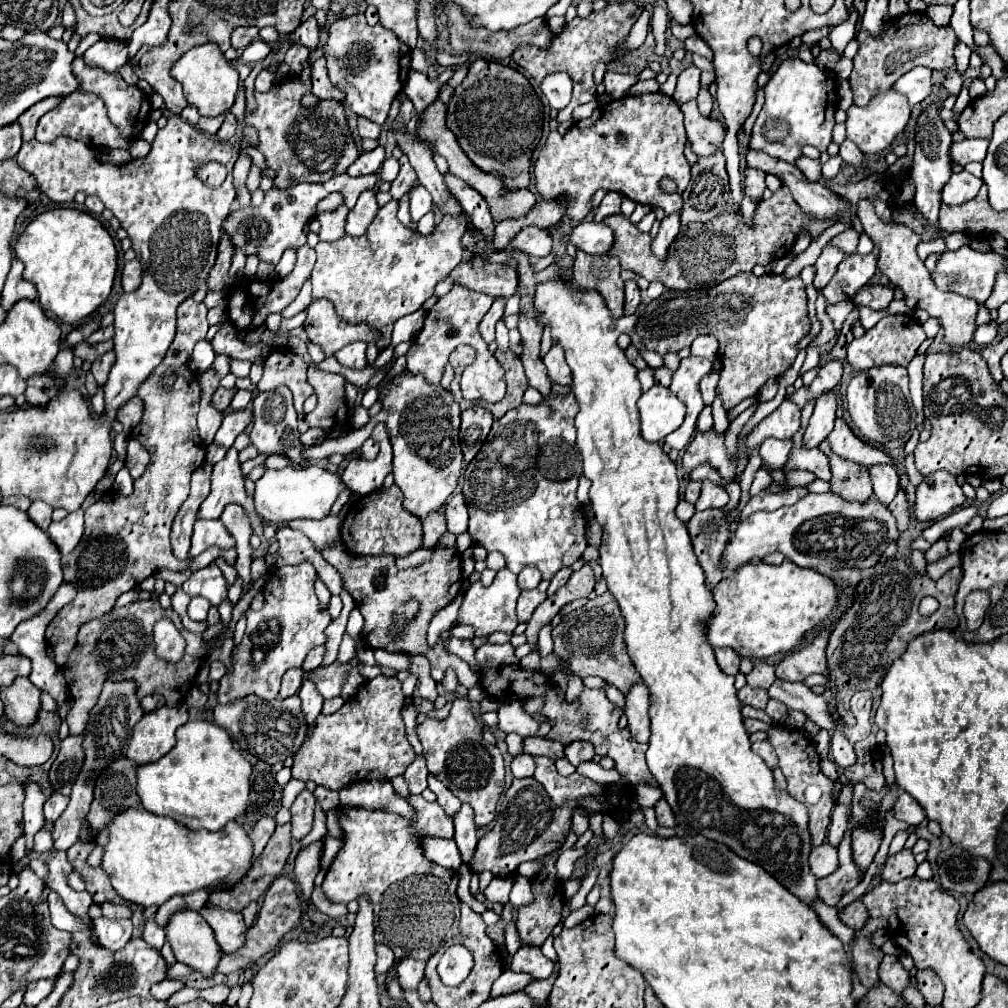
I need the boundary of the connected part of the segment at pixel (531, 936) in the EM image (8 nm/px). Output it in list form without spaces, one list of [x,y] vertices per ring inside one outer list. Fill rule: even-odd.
[[[558,852],[546,858],[546,872],[538,874],[534,884],[534,904],[522,906],[516,914],[516,928],[520,932],[522,944],[536,944],[542,942],[552,934],[552,928],[560,922],[562,902],[564,902],[564,886],[556,878],[554,862]]]

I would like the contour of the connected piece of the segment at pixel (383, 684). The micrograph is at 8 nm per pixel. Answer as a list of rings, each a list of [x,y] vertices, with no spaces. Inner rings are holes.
[[[380,674],[374,680],[366,680],[338,712],[316,718],[310,736],[294,754],[292,776],[304,782],[314,780],[330,790],[342,790],[346,784],[358,780],[390,780],[402,776],[416,758],[414,748],[406,740],[400,714],[404,704],[406,696],[398,678]]]

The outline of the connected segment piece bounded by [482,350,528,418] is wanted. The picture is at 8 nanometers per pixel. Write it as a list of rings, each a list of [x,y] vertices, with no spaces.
[[[496,350],[496,360],[500,362],[500,366],[504,368],[504,382],[506,382],[506,396],[502,398],[502,402],[490,404],[490,402],[482,402],[482,406],[486,410],[492,412],[494,418],[500,418],[502,414],[506,414],[508,410],[516,408],[522,404],[522,394],[528,388],[528,380],[524,374],[524,366],[522,360],[514,354],[514,352],[502,352]]]

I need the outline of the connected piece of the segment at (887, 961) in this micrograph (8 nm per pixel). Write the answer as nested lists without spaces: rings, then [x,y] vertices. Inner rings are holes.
[[[884,956],[880,964],[880,982],[886,984],[890,990],[894,990],[898,996],[910,986],[910,974],[904,970],[904,966],[898,962],[896,956]]]

